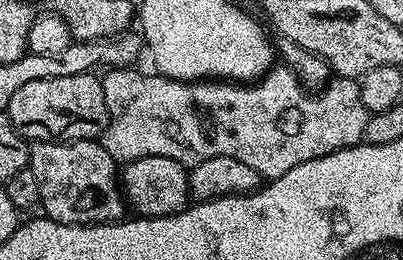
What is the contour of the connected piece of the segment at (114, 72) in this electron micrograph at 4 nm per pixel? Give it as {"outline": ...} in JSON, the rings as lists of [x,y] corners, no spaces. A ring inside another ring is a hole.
{"outline":[[[286,65],[271,67],[257,81],[181,83],[157,73],[149,74],[137,75],[134,69],[110,69],[101,76],[110,120],[100,142],[122,165],[140,157],[172,157],[174,163],[183,165],[193,165],[208,157],[236,157],[236,161],[244,161],[244,165],[256,169],[263,180],[269,181],[279,179],[304,161],[354,147],[366,137],[368,112],[353,79],[334,77],[317,93],[311,93]]]}

